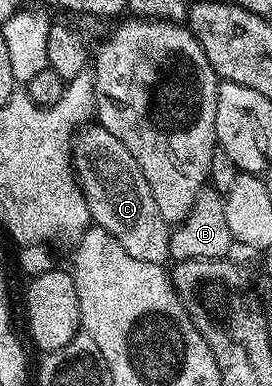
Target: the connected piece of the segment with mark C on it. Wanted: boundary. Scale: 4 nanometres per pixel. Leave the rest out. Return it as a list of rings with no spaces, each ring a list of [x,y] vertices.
[[[97,122],[87,123],[79,127],[75,132],[72,141],[72,167],[78,181],[78,187],[82,189],[86,205],[90,211],[90,219],[97,227],[108,230],[132,258],[140,258],[142,262],[156,262],[165,265],[170,260],[170,230],[171,225],[167,224],[164,214],[160,214],[160,206],[156,206],[156,198],[152,198],[150,183],[144,178],[136,158],[108,130]]]

